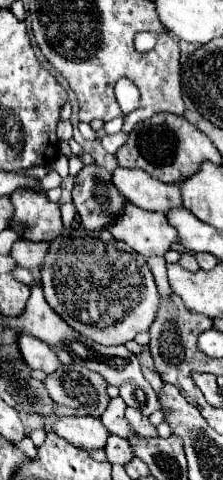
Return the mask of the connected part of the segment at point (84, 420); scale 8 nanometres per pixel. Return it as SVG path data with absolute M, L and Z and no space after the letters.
M54 417L52 433L80 449L102 449L108 439L106 427L96 417Z

